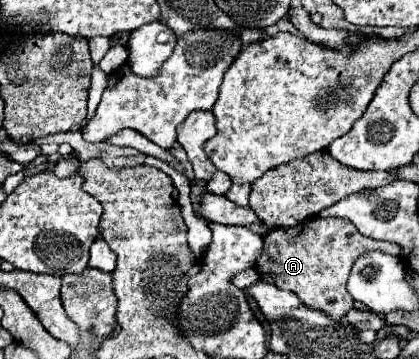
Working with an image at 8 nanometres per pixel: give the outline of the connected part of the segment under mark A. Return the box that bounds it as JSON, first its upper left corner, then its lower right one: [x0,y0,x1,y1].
[257,218,399,320]

